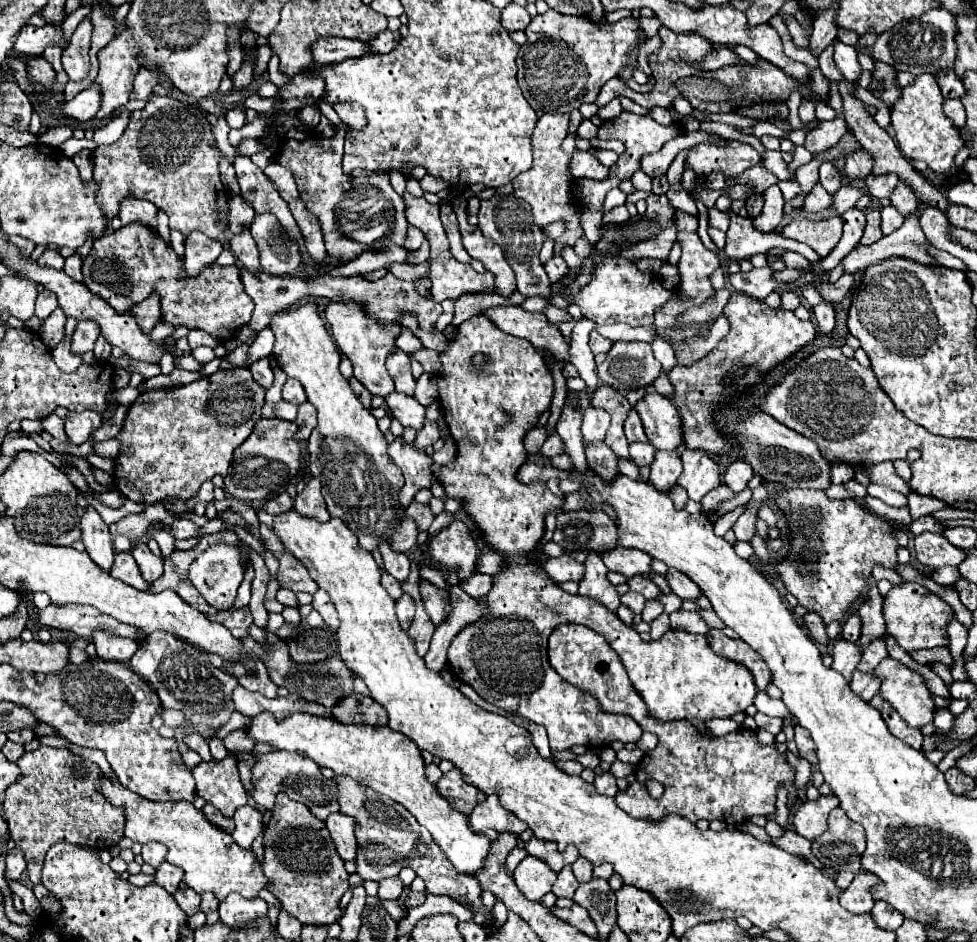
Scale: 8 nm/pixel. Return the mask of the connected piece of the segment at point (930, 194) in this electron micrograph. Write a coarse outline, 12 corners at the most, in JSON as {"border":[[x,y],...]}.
{"border":[[838,83],[844,117],[874,157],[876,175],[896,173],[920,203],[948,211],[942,195],[904,159],[864,103],[854,83]]}

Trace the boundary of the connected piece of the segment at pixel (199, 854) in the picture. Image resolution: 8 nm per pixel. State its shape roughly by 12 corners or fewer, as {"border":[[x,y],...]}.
{"border":[[102,777],[124,835],[168,847],[196,893],[252,899],[256,857],[192,803],[154,803]]}

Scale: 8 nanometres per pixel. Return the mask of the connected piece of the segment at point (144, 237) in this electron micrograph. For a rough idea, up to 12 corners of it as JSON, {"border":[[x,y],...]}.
{"border":[[148,227],[94,241],[86,287],[118,313],[162,319],[228,341],[254,311],[238,267],[192,279]]}

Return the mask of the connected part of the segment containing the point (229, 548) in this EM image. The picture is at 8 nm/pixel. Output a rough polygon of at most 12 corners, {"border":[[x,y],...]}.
{"border":[[214,543],[188,577],[210,607],[232,607],[248,547]]}

